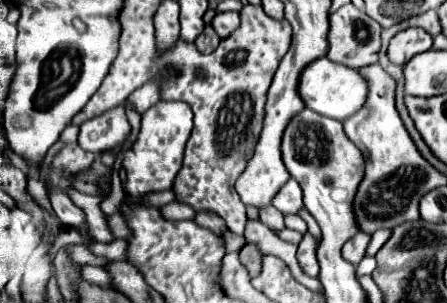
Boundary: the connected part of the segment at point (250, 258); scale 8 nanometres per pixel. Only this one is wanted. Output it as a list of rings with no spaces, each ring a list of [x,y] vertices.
[[[244,244],[244,248],[240,250],[240,262],[244,262],[250,276],[256,276],[260,272],[260,256],[262,254],[252,244]]]

